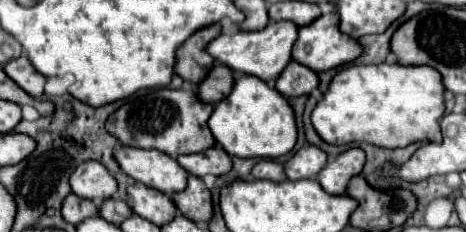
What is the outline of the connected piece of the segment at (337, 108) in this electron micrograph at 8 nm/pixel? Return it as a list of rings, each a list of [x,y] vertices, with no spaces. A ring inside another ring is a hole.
[[[370,64],[348,66],[334,76],[328,92],[312,112],[312,124],[320,138],[328,144],[368,142],[382,148],[404,148],[414,142],[440,142],[440,118],[444,116],[444,84],[438,70],[430,66],[402,66],[402,64]]]

